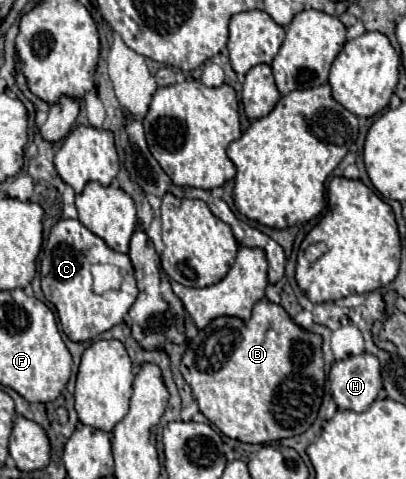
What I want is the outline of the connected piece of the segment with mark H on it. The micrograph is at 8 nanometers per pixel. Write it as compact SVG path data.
M369 352L339 360L329 372L329 382L341 410L363 412L383 388L379 360Z

